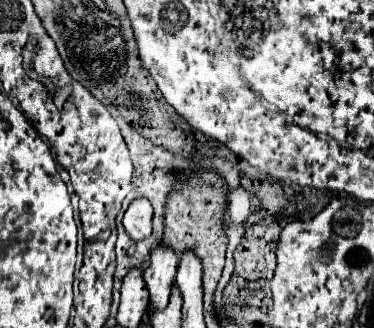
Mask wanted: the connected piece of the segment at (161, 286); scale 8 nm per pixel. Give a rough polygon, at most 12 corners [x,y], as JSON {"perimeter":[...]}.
{"perimeter":[[159,244],[151,248],[145,282],[151,310],[165,308],[179,256]]}

